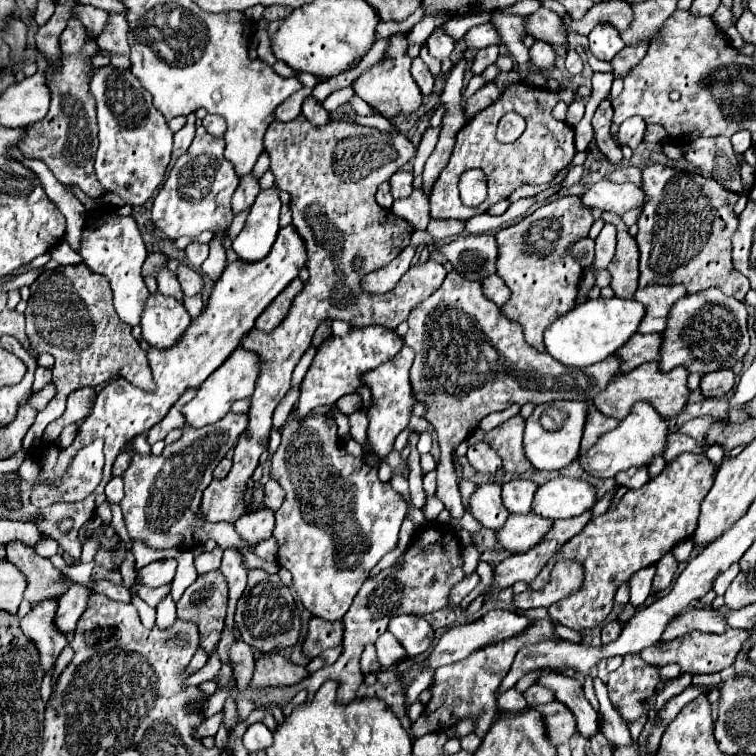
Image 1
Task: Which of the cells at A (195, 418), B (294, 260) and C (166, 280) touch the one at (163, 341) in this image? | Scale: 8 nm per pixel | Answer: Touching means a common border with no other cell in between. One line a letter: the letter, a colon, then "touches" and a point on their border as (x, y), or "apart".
A: apart
B: touches (175, 342)
C: touches (169, 295)

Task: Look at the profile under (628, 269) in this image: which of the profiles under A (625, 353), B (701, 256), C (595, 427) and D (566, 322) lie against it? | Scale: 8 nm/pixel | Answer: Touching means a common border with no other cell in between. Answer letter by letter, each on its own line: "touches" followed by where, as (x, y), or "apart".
A: apart
B: touches (639, 261)
C: apart
D: touches (623, 297)

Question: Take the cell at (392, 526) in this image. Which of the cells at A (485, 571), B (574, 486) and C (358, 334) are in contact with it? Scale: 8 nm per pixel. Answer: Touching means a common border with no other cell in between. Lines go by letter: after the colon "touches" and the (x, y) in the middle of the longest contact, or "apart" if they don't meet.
A: apart
B: apart
C: touches (304, 416)

